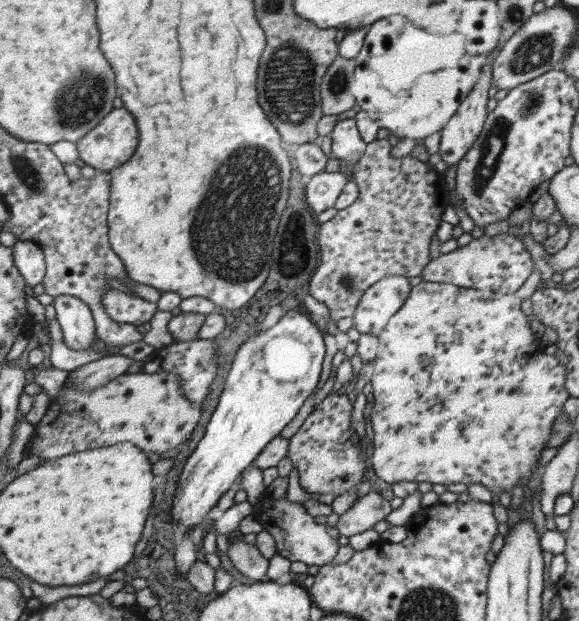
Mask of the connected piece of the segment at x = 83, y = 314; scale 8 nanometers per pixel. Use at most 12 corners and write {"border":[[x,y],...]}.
{"border":[[69,294],[57,296],[55,318],[63,341],[91,348],[95,320],[90,307]]}

